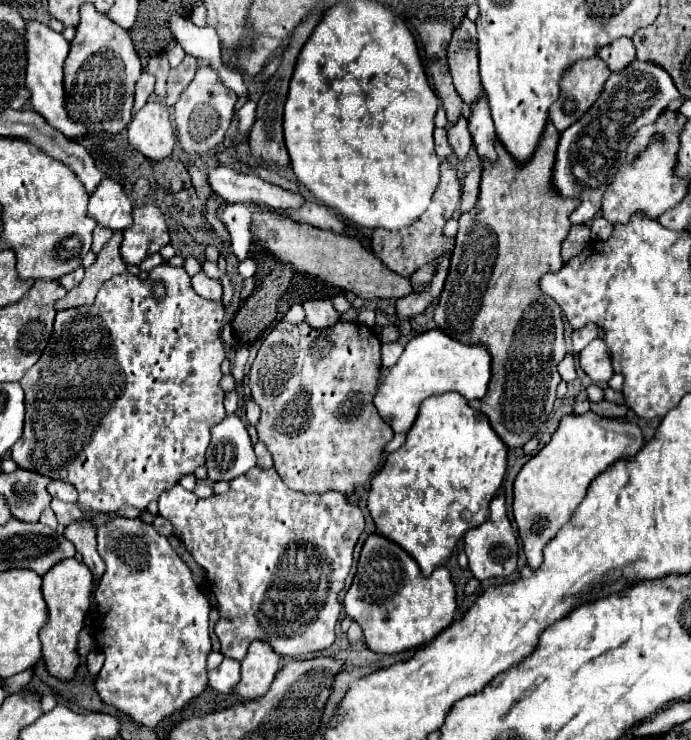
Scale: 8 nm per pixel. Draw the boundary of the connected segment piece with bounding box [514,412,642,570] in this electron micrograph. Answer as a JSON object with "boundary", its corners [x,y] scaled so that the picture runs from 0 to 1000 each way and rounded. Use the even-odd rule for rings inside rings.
{"boundary":[[[860,557],[813,565],[799,595],[755,630],[744,649],[744,700],[767,768],[776,770],[784,762],[784,741],[825,703],[828,692],[845,676],[854,651],[889,624],[920,616],[926,605],[926,578],[900,565],[871,565]]]}

